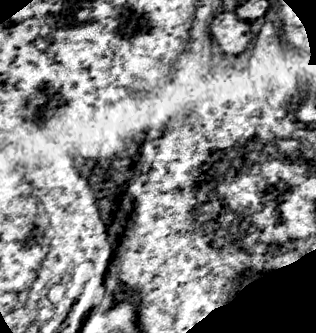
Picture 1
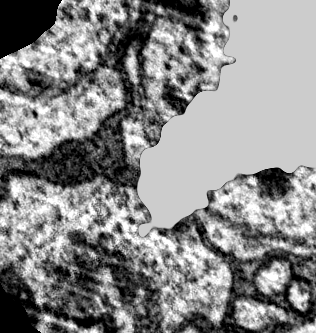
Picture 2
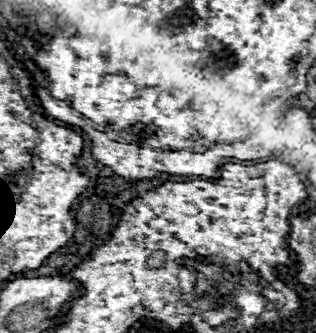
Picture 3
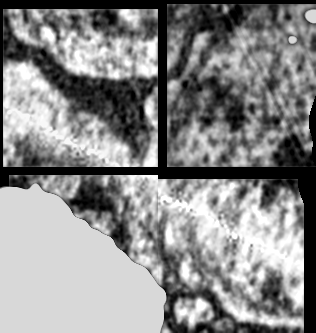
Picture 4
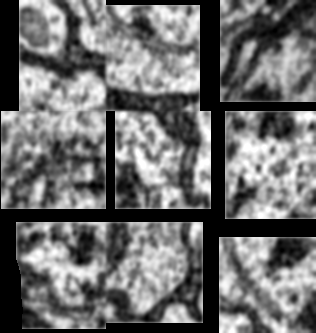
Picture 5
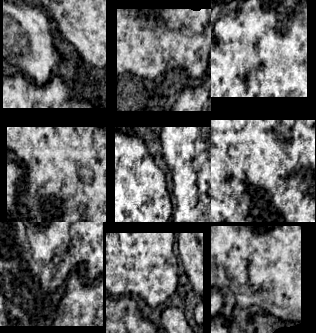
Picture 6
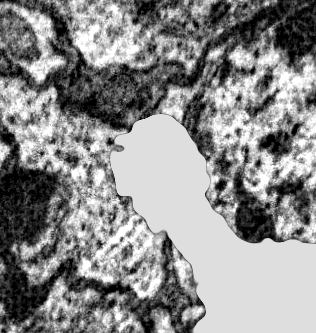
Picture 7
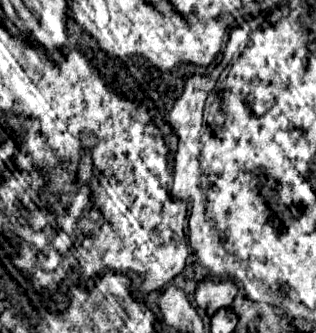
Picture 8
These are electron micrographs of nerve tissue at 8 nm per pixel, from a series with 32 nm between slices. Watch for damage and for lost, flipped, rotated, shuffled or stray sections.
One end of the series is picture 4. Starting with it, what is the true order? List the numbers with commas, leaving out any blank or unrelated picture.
4, 5, 1, 2, 8, 3, 6, 7

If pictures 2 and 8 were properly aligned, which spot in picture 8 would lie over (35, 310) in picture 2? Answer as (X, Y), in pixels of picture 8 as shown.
(8, 169)

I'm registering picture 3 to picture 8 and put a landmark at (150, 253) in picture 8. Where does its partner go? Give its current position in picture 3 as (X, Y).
(272, 199)

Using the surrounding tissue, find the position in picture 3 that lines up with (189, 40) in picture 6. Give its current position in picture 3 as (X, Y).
(42, 145)

